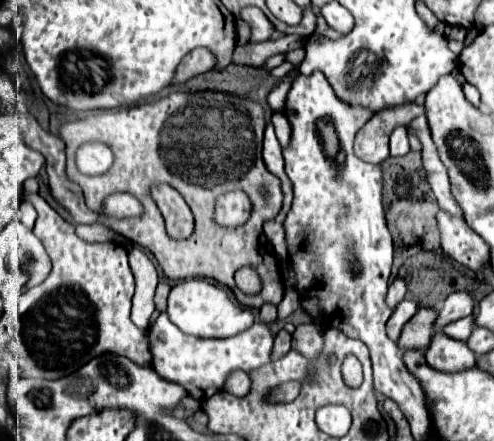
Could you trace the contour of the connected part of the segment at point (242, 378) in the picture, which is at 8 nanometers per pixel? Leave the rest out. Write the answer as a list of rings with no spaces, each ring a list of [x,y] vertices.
[[[242,370],[234,371],[228,376],[224,391],[237,397],[244,397],[250,390],[249,376]]]

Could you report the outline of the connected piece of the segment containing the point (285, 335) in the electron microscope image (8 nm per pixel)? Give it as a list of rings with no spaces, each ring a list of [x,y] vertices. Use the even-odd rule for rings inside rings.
[[[284,329],[280,330],[274,338],[272,348],[272,361],[276,361],[285,356],[291,349],[291,335]]]

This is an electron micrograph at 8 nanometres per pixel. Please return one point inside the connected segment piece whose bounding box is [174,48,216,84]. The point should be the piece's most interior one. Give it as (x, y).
(200, 60)

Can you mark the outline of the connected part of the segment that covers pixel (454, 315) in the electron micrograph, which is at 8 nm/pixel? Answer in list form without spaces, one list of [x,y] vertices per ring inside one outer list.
[[[470,292],[450,294],[440,308],[440,314],[438,314],[438,320],[436,320],[436,330],[442,330],[446,324],[450,324],[454,320],[470,316],[474,312],[474,306],[476,306],[476,298]]]

